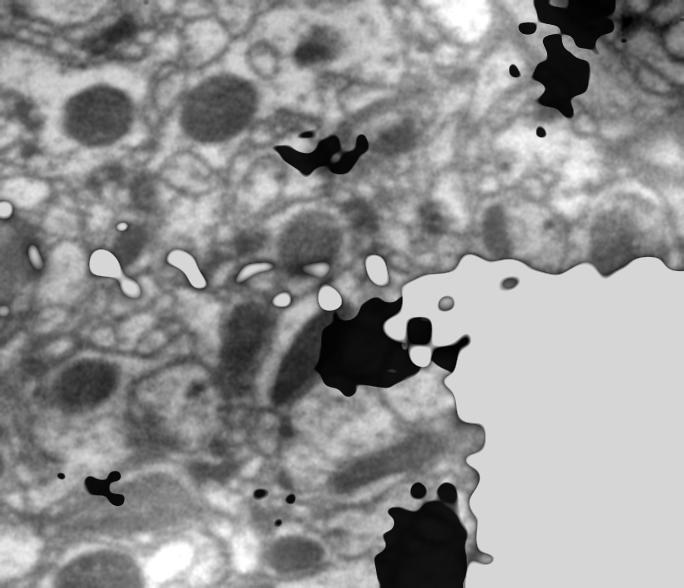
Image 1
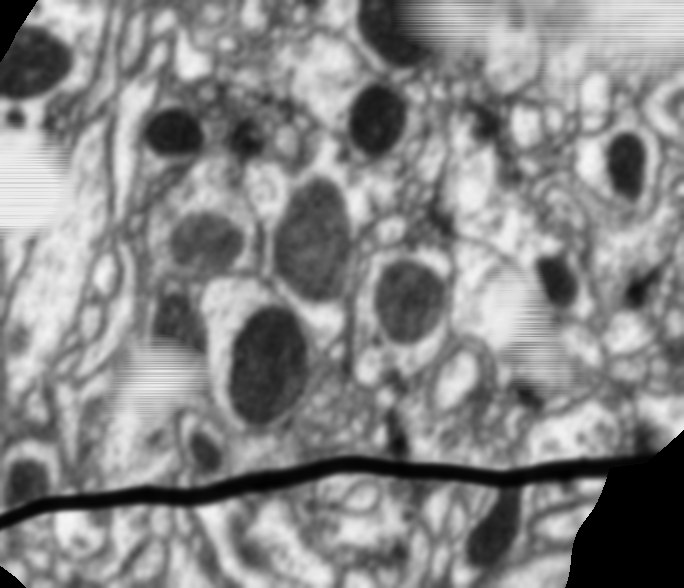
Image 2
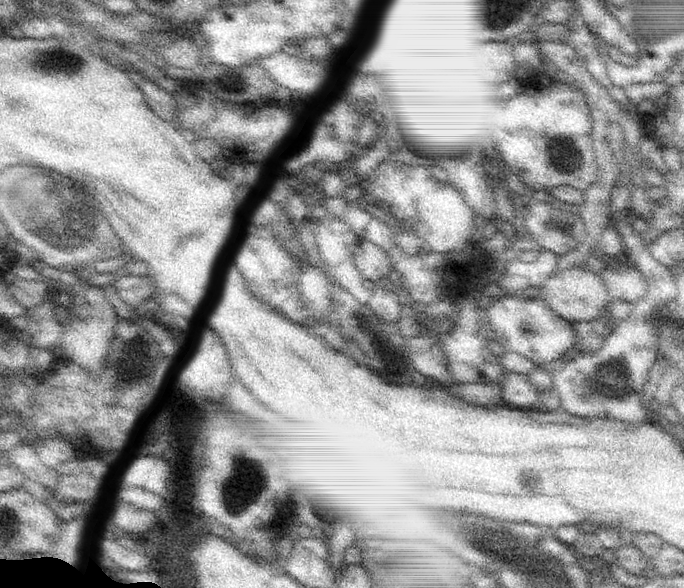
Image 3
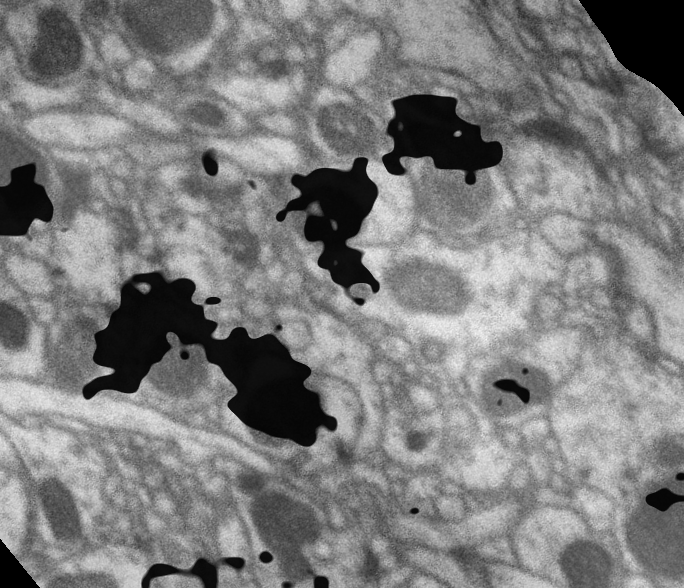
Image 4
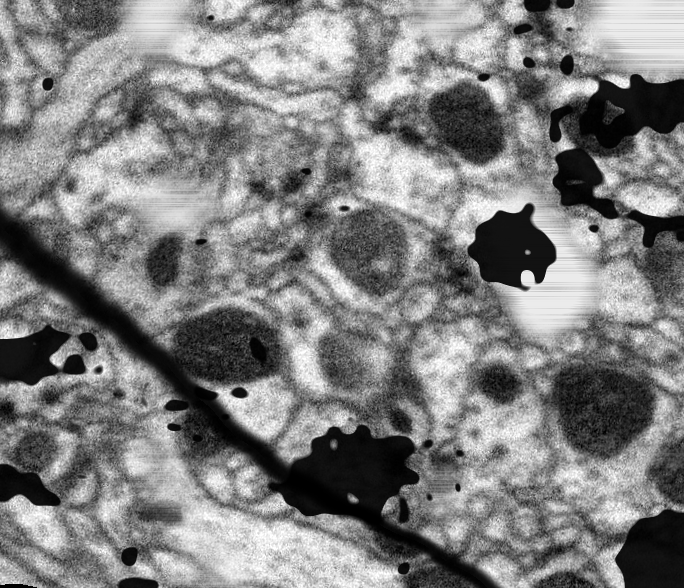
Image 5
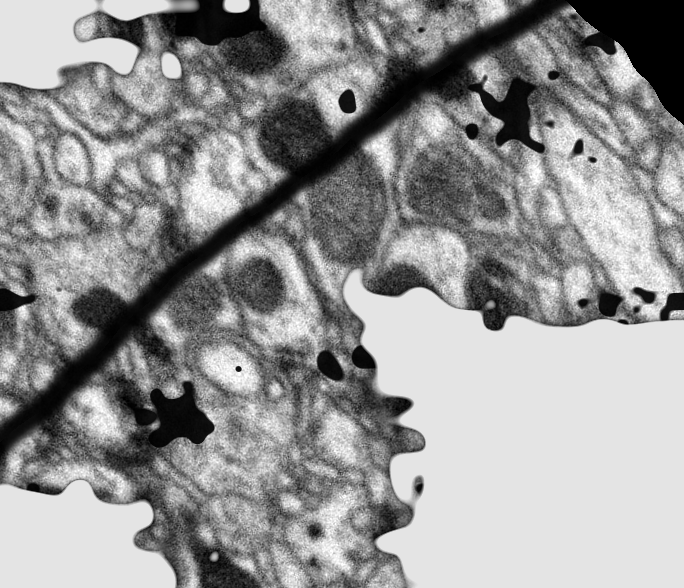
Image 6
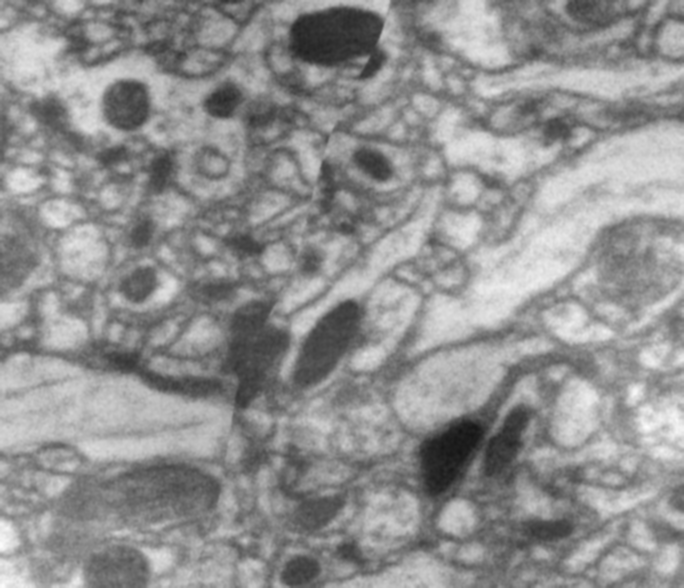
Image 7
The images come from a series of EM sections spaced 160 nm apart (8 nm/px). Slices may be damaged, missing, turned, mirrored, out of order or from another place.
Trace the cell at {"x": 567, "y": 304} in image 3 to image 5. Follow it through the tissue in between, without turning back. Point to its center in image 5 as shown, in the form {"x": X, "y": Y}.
{"x": 623, "y": 295}

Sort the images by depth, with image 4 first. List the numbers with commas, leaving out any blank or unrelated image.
4, 6, 2, 5, 1, 7, 3

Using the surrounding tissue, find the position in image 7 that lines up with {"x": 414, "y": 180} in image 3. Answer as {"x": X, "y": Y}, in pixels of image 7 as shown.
{"x": 271, "y": 162}

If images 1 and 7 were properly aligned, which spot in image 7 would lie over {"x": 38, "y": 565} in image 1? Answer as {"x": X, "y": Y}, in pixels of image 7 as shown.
{"x": 42, "y": 553}

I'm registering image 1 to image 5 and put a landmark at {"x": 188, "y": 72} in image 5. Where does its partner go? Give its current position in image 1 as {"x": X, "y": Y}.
{"x": 488, "y": 63}

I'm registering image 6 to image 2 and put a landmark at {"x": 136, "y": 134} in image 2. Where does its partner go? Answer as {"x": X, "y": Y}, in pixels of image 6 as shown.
{"x": 501, "y": 73}

